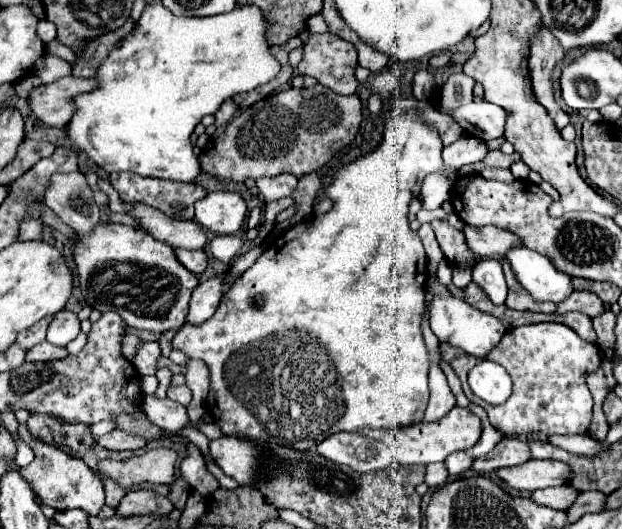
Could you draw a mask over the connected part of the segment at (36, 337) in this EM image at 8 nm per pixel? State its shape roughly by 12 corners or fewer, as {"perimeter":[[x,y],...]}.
{"perimeter":[[52,317],[22,331],[16,345],[32,349],[46,339]]}

